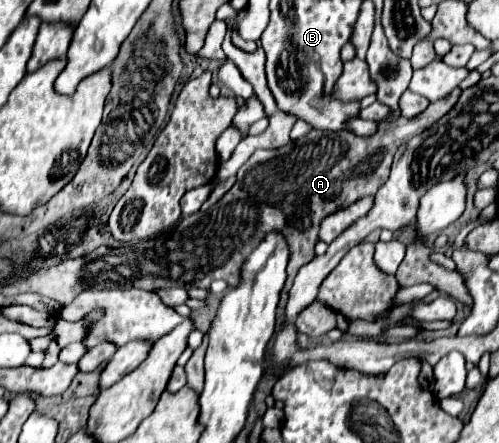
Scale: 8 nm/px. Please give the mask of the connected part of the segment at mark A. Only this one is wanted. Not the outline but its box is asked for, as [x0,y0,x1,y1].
[20,89,462,307]

